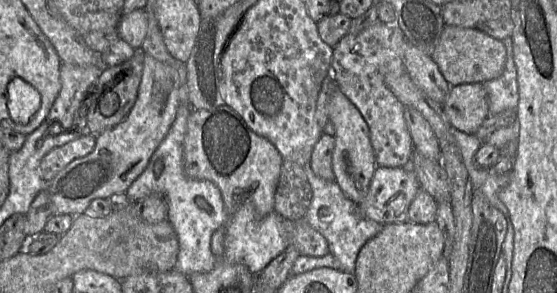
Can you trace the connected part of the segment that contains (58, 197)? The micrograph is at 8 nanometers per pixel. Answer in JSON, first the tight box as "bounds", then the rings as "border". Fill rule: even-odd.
{"bounds":[45,55,181,215],"border":[[[150,55],[145,56],[137,99],[125,121],[97,135],[95,147],[91,153],[73,160],[51,181],[46,182],[45,189],[48,191],[54,206],[54,214],[81,215],[87,211],[94,199],[108,199],[112,195],[127,191],[132,182],[146,168],[154,151],[165,138],[174,122],[177,110],[181,105],[180,86],[179,76],[175,69]]]}

